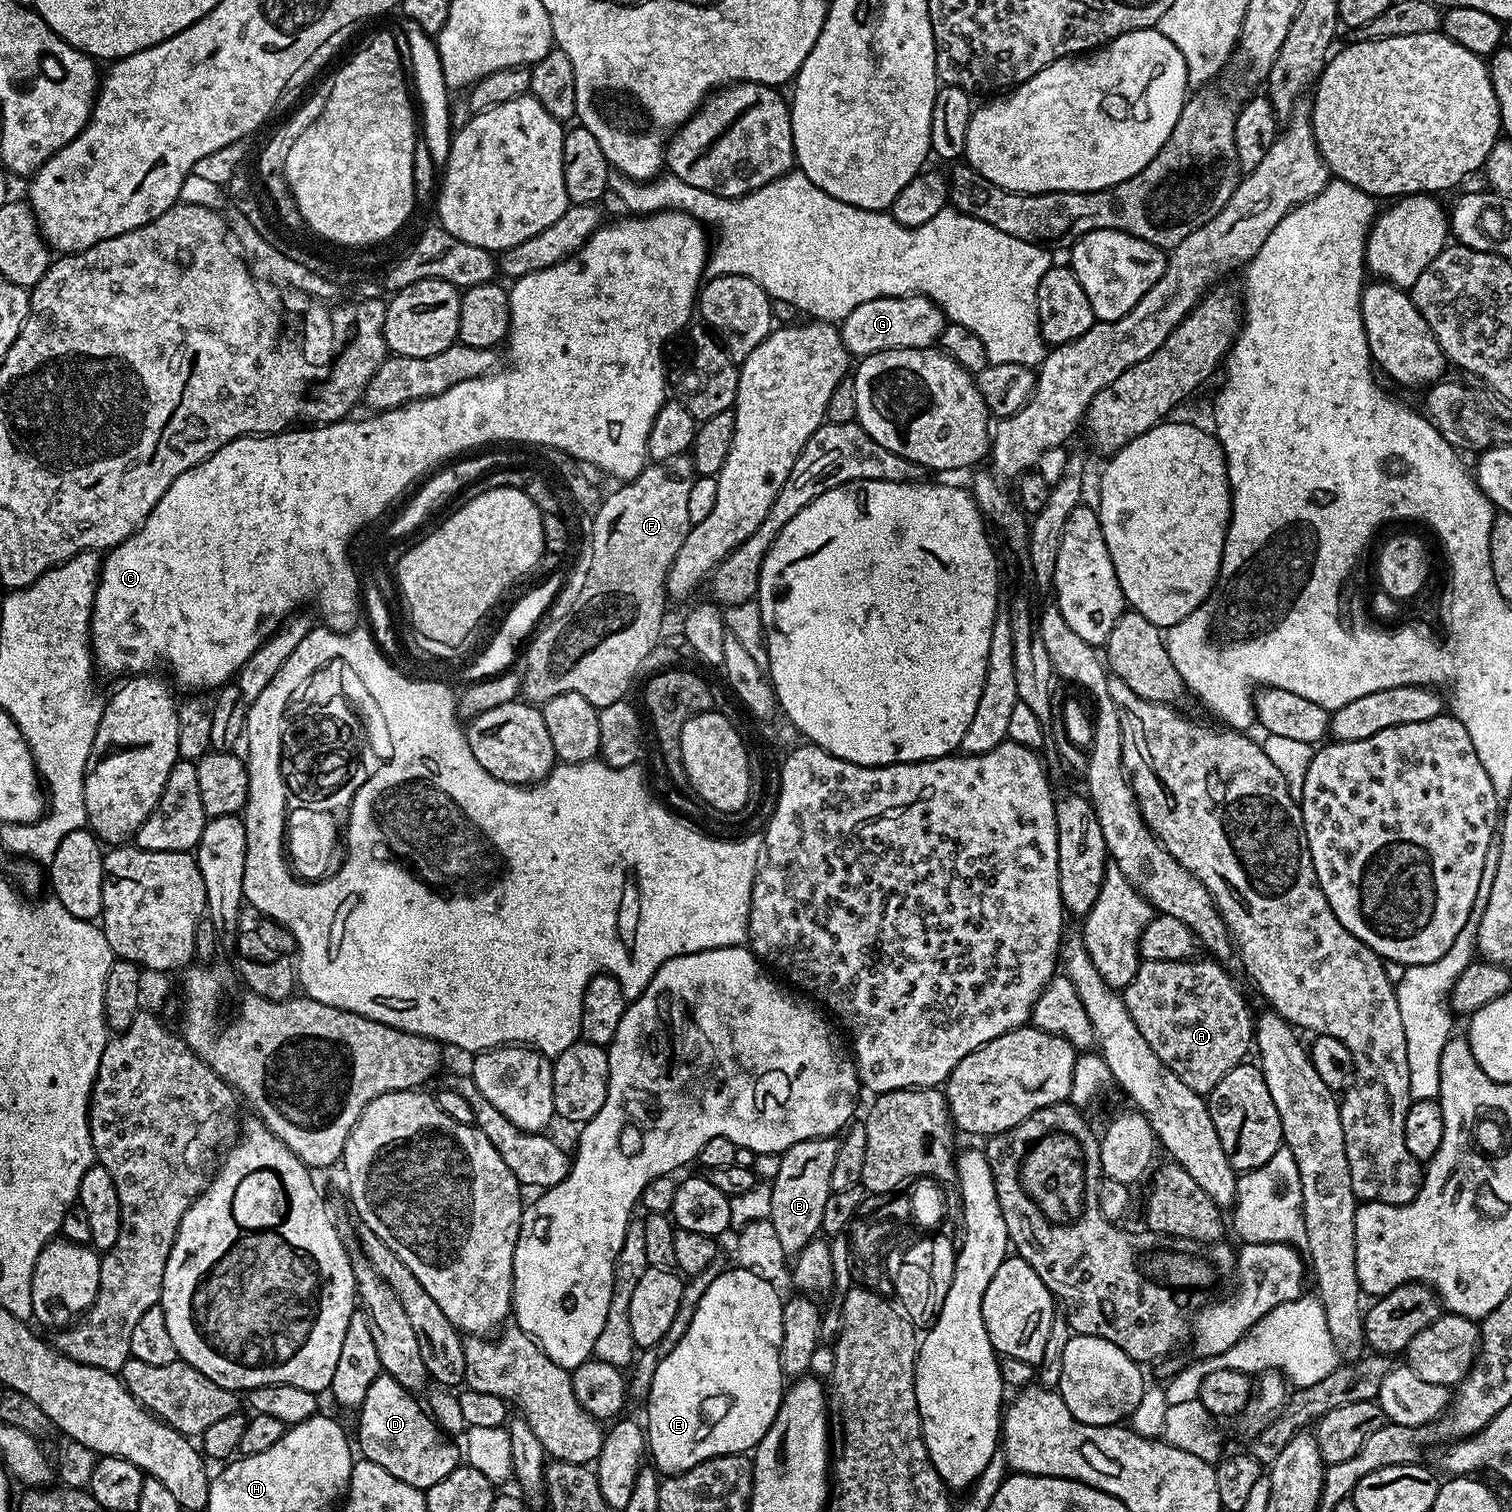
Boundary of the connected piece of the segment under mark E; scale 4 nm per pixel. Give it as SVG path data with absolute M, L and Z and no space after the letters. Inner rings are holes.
M732 1266L714 1278L710 1286L706 1289L706 1294L698 1301L697 1309L694 1311L694 1318L690 1318L690 1328L686 1334L682 1334L682 1340L662 1362L658 1363L658 1368L654 1372L652 1389L650 1389L646 1401L648 1408L648 1420L646 1419L646 1448L650 1453L650 1460L661 1473L675 1474L685 1472L698 1462L706 1462L715 1456L734 1456L737 1454L748 1454L755 1449L757 1444L762 1442L766 1430L774 1422L774 1418L780 1409L780 1403L784 1400L786 1391L786 1377L780 1365L780 1343L782 1342L782 1310L784 1300L777 1285L766 1278L760 1278L752 1274L749 1269L739 1266Z

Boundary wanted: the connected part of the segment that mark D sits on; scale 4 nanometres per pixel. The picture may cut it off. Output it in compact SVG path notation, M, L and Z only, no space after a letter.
M381 1375L374 1378L366 1398L360 1403L360 1448L362 1456L388 1470L394 1478L400 1479L418 1489L428 1489L441 1482L461 1463L461 1449L451 1444L449 1437L441 1432L431 1415L394 1378Z

